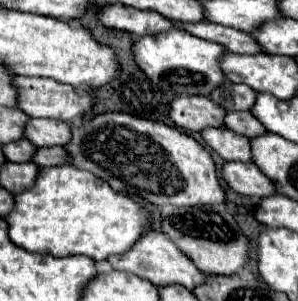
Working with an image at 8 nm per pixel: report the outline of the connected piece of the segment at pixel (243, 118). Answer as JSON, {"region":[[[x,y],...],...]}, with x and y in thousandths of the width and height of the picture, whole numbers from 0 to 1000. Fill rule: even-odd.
{"region":[[[762,372],[755,419],[768,419],[768,432],[829,458],[856,458],[889,439],[889,425],[836,372]]]}

